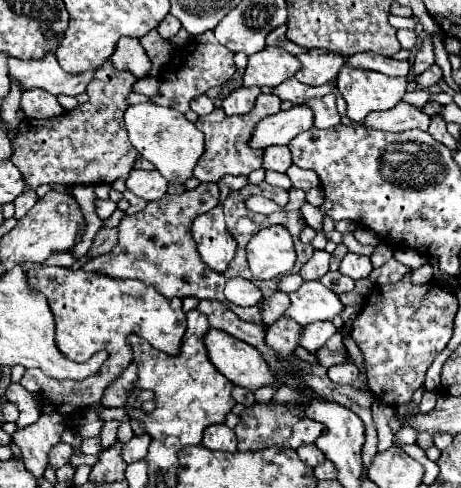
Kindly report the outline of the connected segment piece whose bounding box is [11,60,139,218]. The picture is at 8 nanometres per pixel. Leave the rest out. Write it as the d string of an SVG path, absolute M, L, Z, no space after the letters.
M107 60L95 74L95 78L87 84L89 100L81 106L77 106L67 116L57 116L51 120L33 120L23 118L19 124L17 138L13 140L13 156L11 160L23 174L27 182L27 190L15 198L15 218L23 218L37 202L37 188L41 184L63 184L63 186L77 186L77 184L113 184L115 180L123 178L127 180L127 174L133 170L133 162L139 156L137 150L131 146L123 122L123 114L127 110L127 94L133 88L133 82L137 78L131 78L131 74L123 74L121 70L115 70L111 62Z

